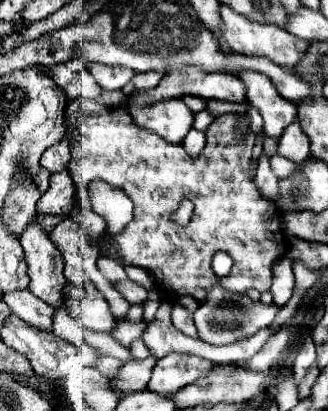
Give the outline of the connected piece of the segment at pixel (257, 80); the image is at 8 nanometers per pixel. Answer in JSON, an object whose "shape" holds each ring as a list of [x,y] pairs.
{"shape":[[[240,70],[238,78],[246,84],[246,100],[258,108],[264,118],[264,134],[280,138],[282,130],[296,120],[296,106],[286,102],[268,76],[254,70]]]}

